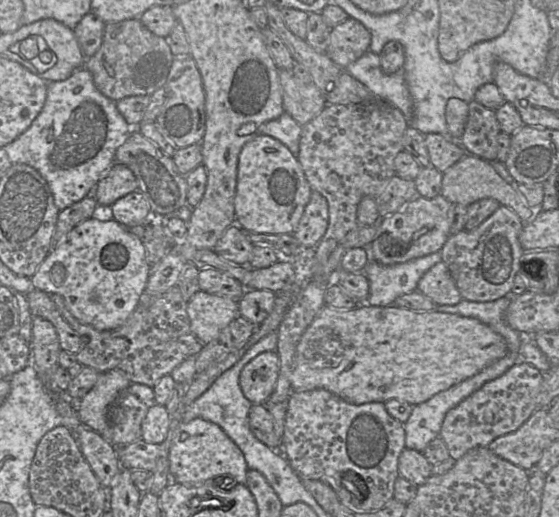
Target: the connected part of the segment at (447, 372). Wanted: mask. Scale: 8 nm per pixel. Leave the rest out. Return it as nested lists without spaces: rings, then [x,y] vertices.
[[[360,304],[351,310],[324,305],[297,345],[290,382],[293,392],[323,388],[355,405],[396,399],[416,406],[474,376],[503,358],[507,350],[504,338],[475,318],[413,311],[394,304],[384,307]]]

